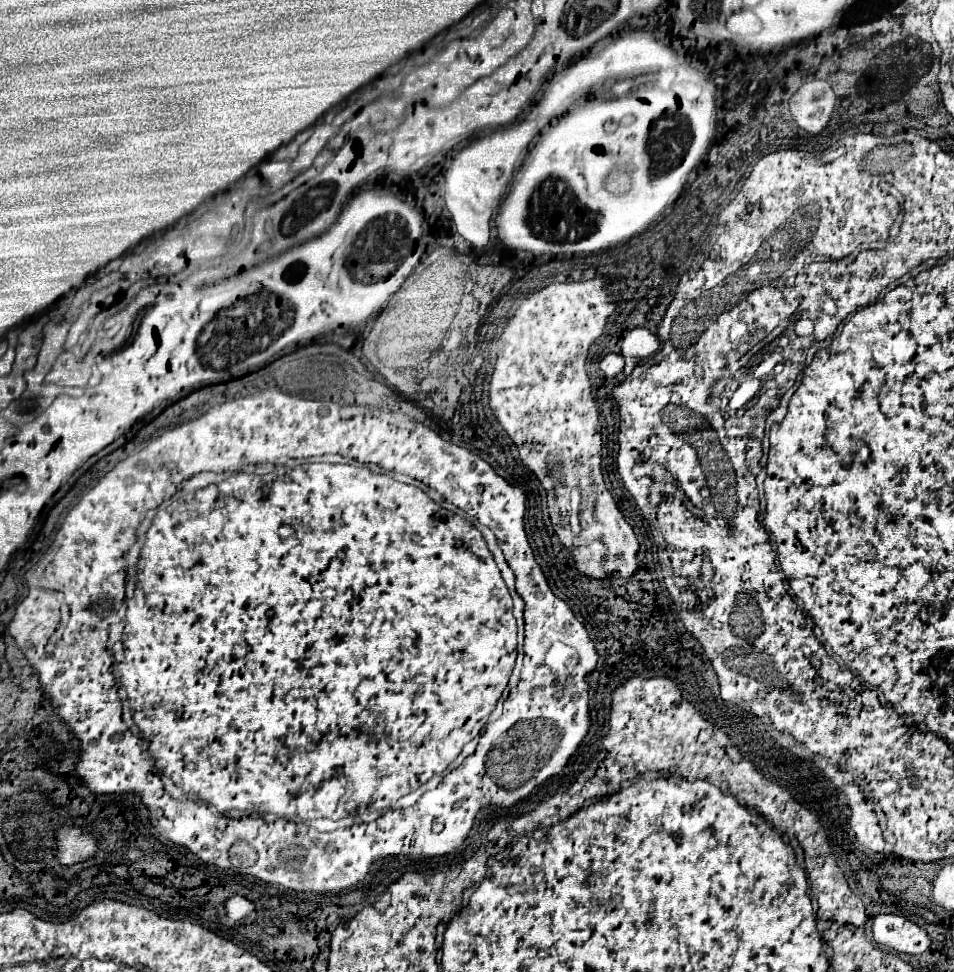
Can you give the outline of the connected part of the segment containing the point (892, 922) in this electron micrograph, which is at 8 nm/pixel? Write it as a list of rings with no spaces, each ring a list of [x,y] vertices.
[[[882,914],[874,918],[874,940],[900,954],[922,954],[930,948],[930,936],[924,928],[898,914]]]

